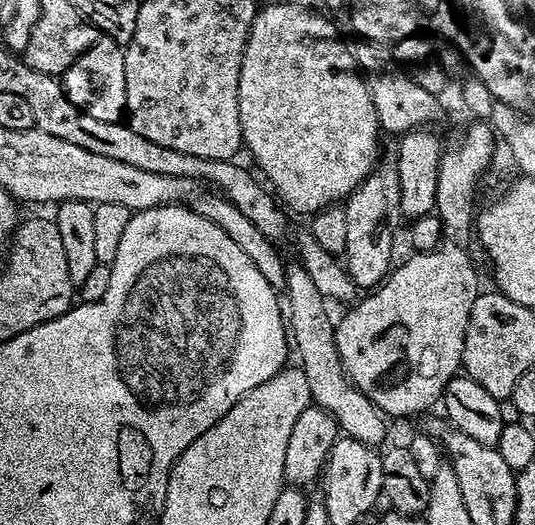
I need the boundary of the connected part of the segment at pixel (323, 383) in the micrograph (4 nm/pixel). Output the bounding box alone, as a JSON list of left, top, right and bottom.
[285,261,388,449]

